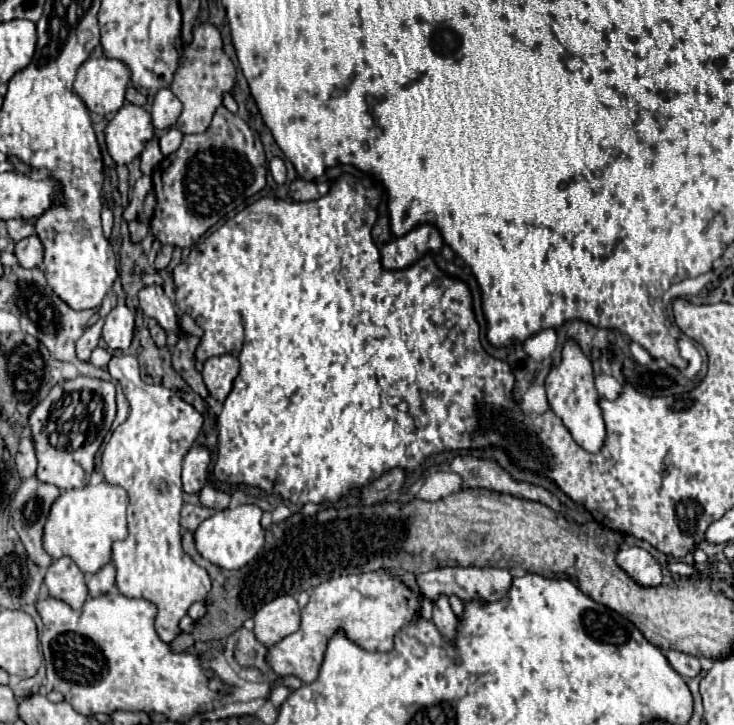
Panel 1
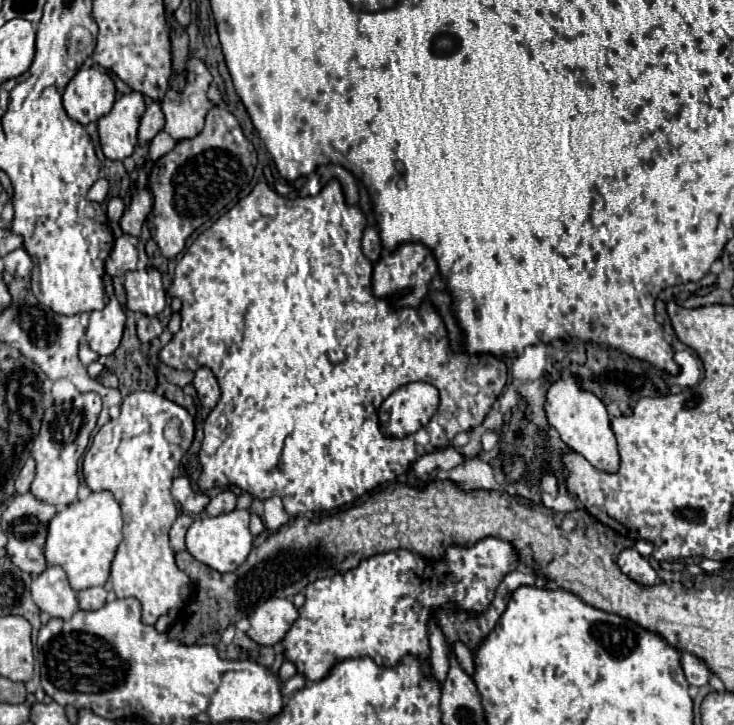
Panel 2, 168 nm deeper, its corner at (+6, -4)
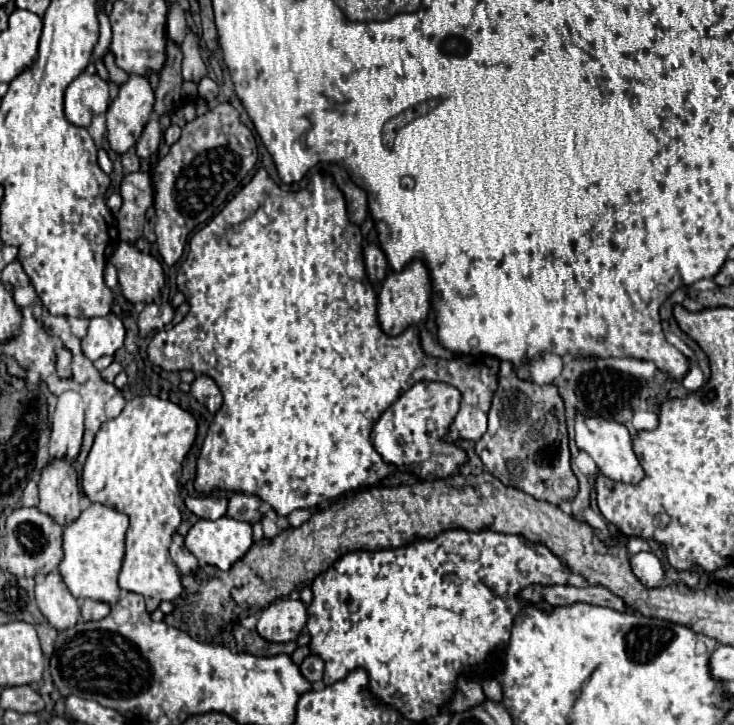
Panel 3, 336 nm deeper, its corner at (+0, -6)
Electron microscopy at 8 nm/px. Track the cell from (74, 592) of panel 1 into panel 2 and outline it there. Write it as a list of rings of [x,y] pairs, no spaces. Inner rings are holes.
[[[48,566],[32,580],[30,590],[34,604],[52,618],[70,620],[78,610],[76,592],[70,588],[66,572],[60,566]]]

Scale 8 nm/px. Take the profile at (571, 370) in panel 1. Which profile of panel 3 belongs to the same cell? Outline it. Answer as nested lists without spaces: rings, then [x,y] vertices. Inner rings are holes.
[[[578,412],[574,426],[576,426],[576,446],[590,454],[590,458],[596,462],[598,470],[606,478],[618,480],[618,482],[628,482],[628,484],[636,484],[642,480],[644,470],[632,450],[630,434],[624,424],[614,422],[614,420],[606,420],[606,418],[586,418],[584,414]]]

